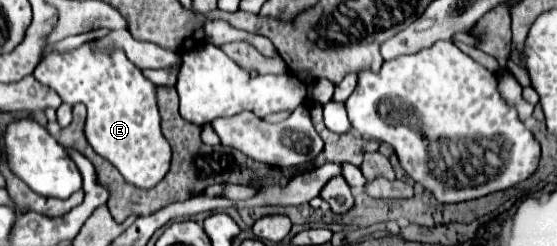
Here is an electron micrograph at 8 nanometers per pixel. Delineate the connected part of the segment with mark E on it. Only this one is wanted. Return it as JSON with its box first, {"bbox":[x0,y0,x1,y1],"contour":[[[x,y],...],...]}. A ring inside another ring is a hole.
{"bbox":[33,46,171,188],"contour":[[[81,46],[69,52],[49,52],[33,72],[35,80],[55,90],[65,104],[85,104],[87,106],[87,120],[91,128],[85,128],[85,136],[93,150],[109,160],[123,178],[139,188],[153,188],[163,176],[169,172],[171,162],[171,146],[161,134],[161,118],[157,112],[157,86],[143,76],[143,72],[123,54],[119,48],[101,50],[97,46]]]}

